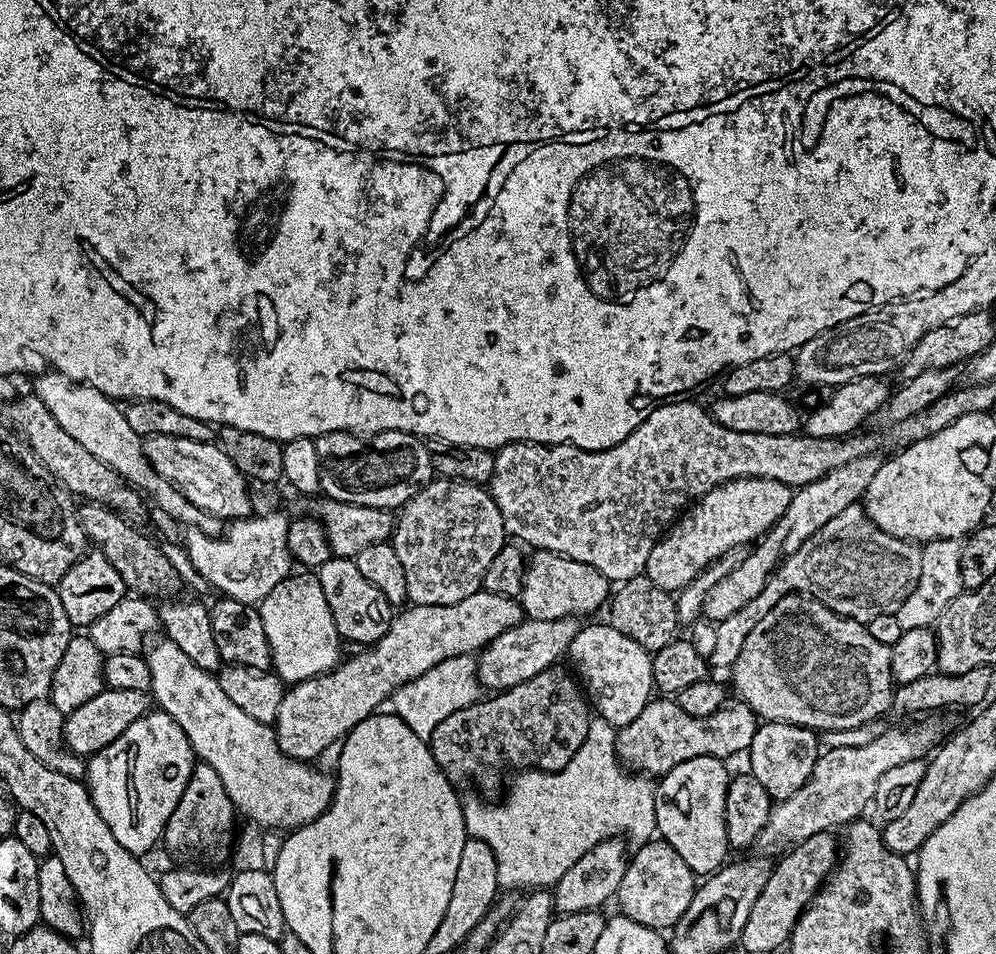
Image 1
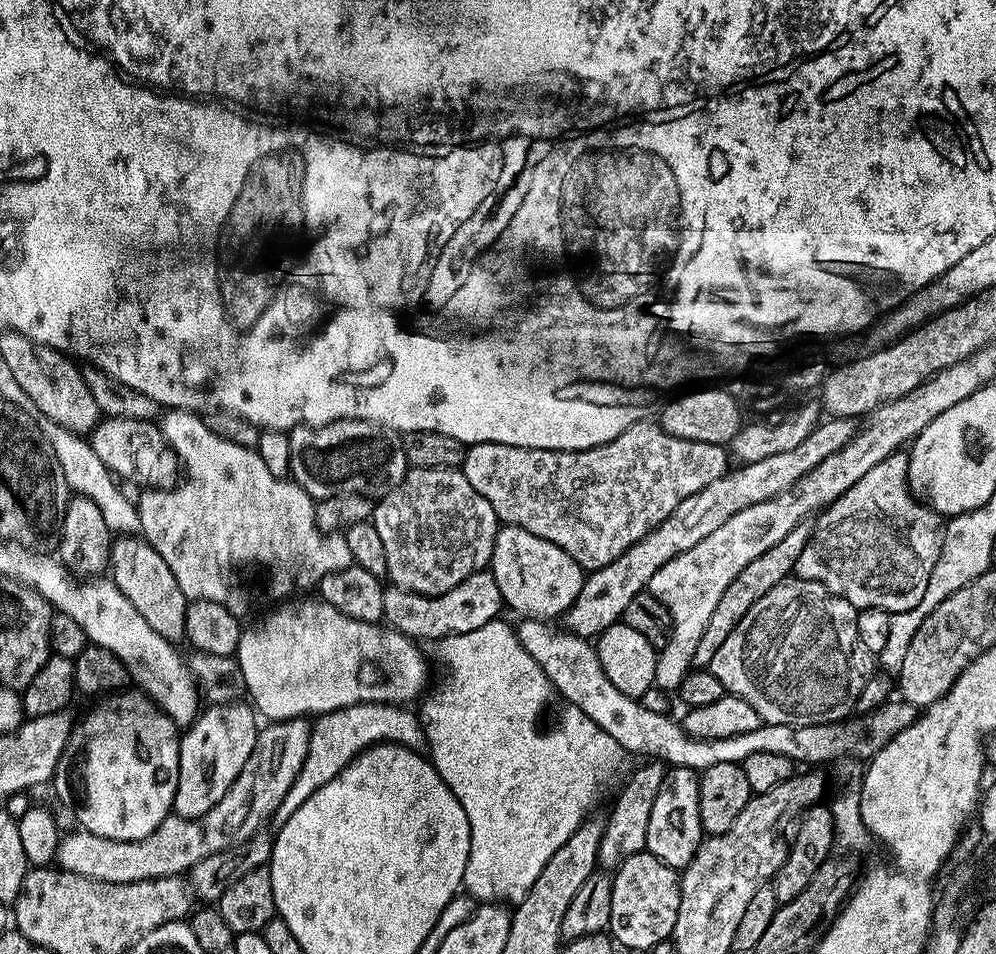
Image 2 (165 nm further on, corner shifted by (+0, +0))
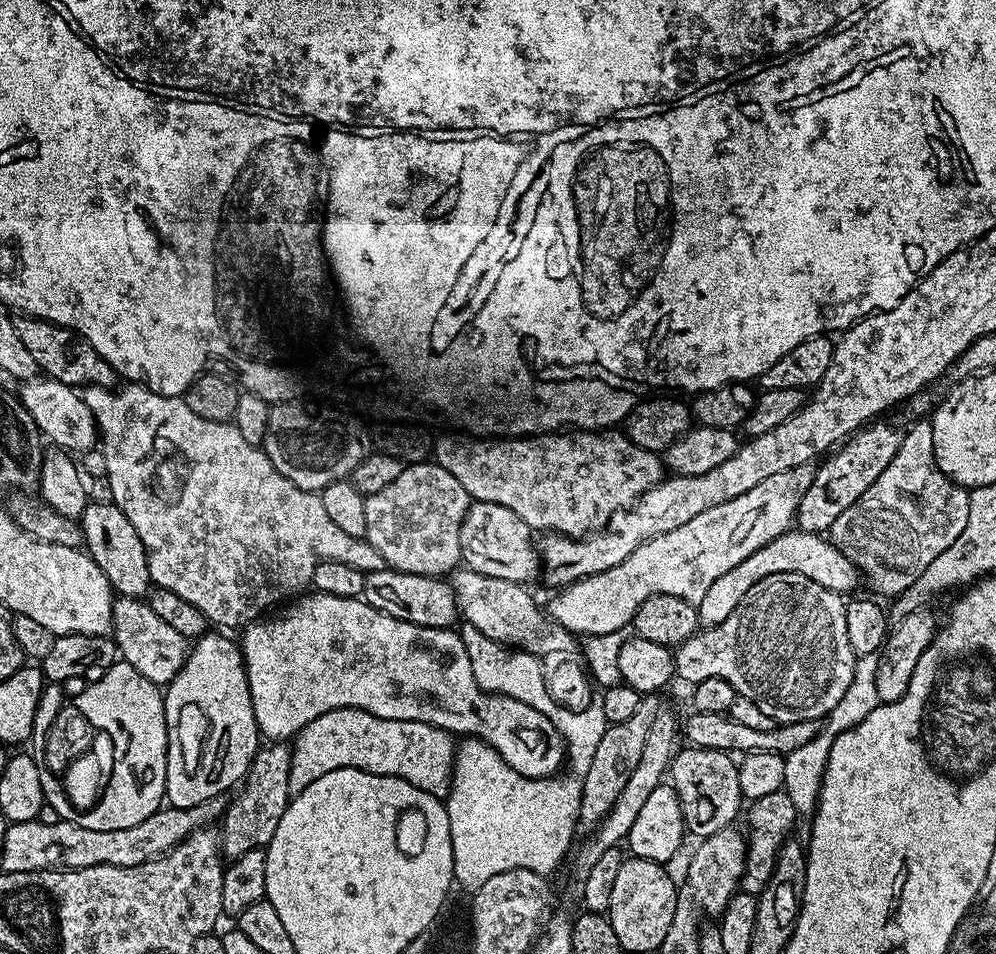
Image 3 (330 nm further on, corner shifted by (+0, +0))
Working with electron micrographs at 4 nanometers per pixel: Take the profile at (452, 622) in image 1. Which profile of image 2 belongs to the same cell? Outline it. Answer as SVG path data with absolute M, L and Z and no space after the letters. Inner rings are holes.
M304 718L273 720L265 723L257 731L254 750L250 750L250 758L246 758L246 766L238 770L238 778L234 778L230 790L226 790L226 794L222 794L222 798L214 806L210 806L206 814L193 820L169 814L158 826L158 830L154 830L154 834L146 834L146 838L137 840L111 840L102 838L93 832L75 830L76 832L70 833L69 836L67 833L61 839L60 845L56 847L55 863L70 874L82 874L82 878L94 878L98 882L114 882L115 884L142 882L187 873L195 864L202 862L202 858L210 858L210 854L218 854L222 850L246 842L271 821L274 810L278 810L278 802L286 798L286 790L290 790L290 786L294 784L294 778L298 776L298 770L302 768L302 762L306 760L306 750L310 746L311 733L312 724Z

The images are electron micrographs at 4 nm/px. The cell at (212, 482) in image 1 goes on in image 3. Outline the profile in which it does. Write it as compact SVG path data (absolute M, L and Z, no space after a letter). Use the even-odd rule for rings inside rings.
M33 378L19 385L19 403L34 418L36 429L45 441L53 440L55 447L72 454L83 454L95 449L98 444L98 429L92 412L86 406L83 395L77 389L57 380Z

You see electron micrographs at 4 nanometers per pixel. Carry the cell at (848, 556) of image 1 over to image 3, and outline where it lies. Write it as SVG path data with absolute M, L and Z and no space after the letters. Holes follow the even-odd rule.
M920 418L915 421L916 425L912 429L904 432L904 441L894 454L894 462L878 474L878 482L850 506L838 517L838 522L830 530L832 545L850 562L855 564L860 570L861 577L873 588L881 597L889 596L895 598L900 593L905 592L918 578L922 578L926 566L946 550L946 546L954 543L954 538L966 530L966 518L970 518L970 498L969 489L961 484L955 484L942 470L938 470L938 462L934 458L934 430L931 419Z

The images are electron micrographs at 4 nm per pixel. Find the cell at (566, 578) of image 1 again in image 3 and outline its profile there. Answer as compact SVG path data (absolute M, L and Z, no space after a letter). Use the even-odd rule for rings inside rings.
M476 502L468 509L468 514L462 522L462 560L467 567L473 568L478 574L486 574L490 578L504 578L506 582L514 582L515 584L522 584L525 586L531 585L531 580L541 575L542 565L540 563L540 554L538 551L537 541L534 539L534 530L530 526L526 526L526 522L522 522L522 518L518 518L518 514L514 514L514 510L510 510L506 506L498 506L490 502Z

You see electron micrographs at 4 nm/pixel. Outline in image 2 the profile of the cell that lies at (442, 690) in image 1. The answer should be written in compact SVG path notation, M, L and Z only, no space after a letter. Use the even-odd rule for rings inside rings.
M504 618L486 622L486 626L478 626L478 630L470 630L466 634L444 636L441 640L435 641L434 648L436 648L437 658L448 667L448 685L433 696L425 695L419 705L421 708L418 708L418 715L420 725L424 727L427 755L440 777L446 782L446 786L450 786L454 798L462 802L462 810L466 810L466 818L470 822L470 858L466 862L462 888L473 901L507 902L515 906L526 898L530 886L538 882L538 874L542 874L542 866L550 862L554 850L558 850L558 846L562 846L562 842L566 842L566 838L570 838L570 834L574 834L574 830L578 830L580 823L595 809L592 807L596 804L596 795L599 794L600 787L623 766L626 753L622 746L618 746L618 742L614 742L614 738L610 738L610 734L606 734L606 730L602 730L602 726L598 726L598 722L586 718L582 710L571 706L565 707L566 710L561 714L560 721L549 732L536 732L536 719L548 704L550 685L542 666L538 666L538 662L534 662L534 658L530 658L530 654L526 654L526 650L520 644L516 636L516 628L508 625Z

